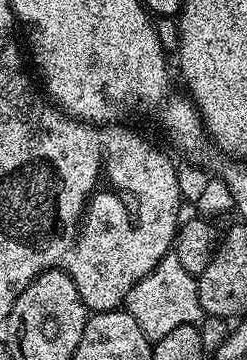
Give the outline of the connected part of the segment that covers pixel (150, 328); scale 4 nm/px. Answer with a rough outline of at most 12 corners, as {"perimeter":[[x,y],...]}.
{"perimeter":[[173,251],[128,291],[153,343],[198,325],[198,278]]}

